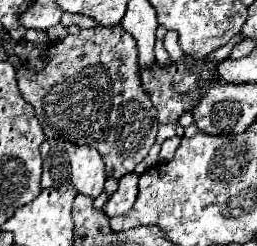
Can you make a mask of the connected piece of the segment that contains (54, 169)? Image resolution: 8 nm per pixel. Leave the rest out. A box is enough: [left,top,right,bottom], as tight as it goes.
[41,139,105,199]

